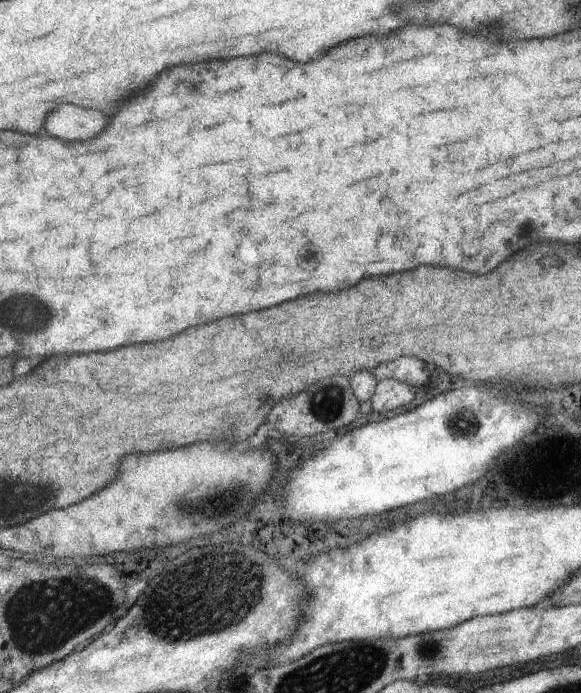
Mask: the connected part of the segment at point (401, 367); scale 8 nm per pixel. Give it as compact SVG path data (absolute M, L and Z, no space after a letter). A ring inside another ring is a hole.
M398 358L394 362L386 362L386 364L380 364L376 370L374 370L376 378L382 380L382 378L396 378L396 380L402 380L402 382L408 382L410 386L422 386L428 382L430 374L426 370L426 364L418 358Z

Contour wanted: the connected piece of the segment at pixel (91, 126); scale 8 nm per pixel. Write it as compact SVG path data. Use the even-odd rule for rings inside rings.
M64 104L58 112L48 114L46 130L50 136L72 140L72 142L86 142L100 134L108 126L108 116L100 110L86 110L80 106Z

